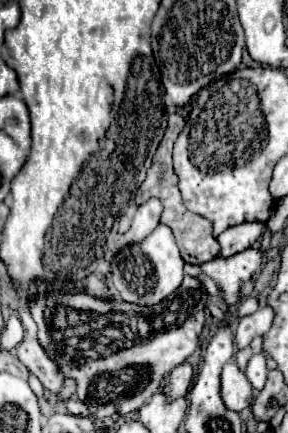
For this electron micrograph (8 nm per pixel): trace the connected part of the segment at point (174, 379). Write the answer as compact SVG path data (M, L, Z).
M189 362L177 366L171 372L167 384L163 386L163 394L167 396L167 402L173 402L173 400L185 396L189 392L189 388L191 388L191 378L193 378L193 368L191 368Z

